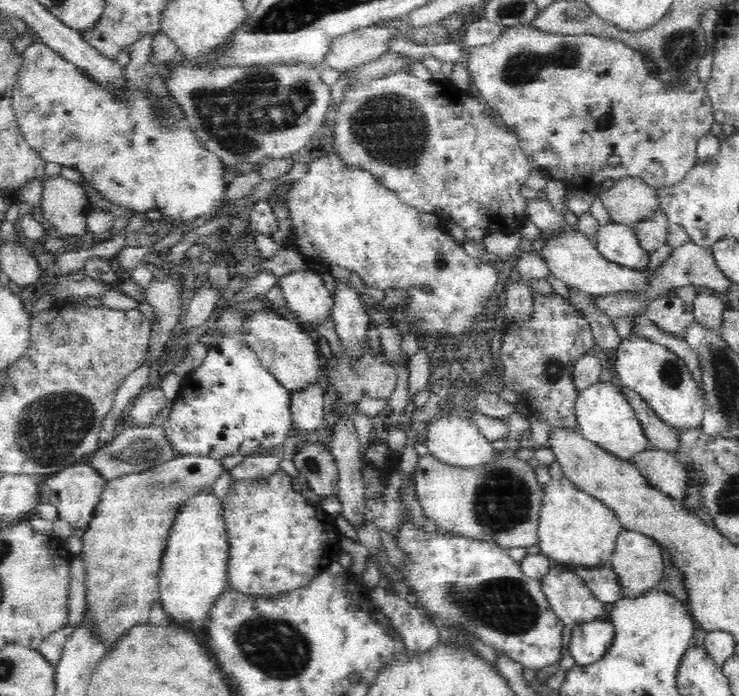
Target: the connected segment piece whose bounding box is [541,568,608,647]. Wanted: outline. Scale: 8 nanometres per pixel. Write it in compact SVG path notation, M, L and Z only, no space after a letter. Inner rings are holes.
M551 568L544 578L541 578L543 591L546 593L553 611L558 615L561 624L565 626L563 632L563 646L568 647L571 643L571 636L575 626L586 624L592 621L605 621L608 610L604 602L598 600L586 581L574 571L562 571Z

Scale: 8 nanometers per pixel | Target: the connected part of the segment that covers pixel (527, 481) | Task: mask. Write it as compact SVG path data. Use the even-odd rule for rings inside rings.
M507 438L504 450L494 450L494 460L474 468L452 466L442 462L433 454L427 453L419 457L415 479L417 497L425 513L433 518L439 526L456 532L460 537L479 541L494 542L505 549L528 548L538 543L538 512L542 506L544 495L542 483L536 476L536 469L527 460L518 456L520 438Z

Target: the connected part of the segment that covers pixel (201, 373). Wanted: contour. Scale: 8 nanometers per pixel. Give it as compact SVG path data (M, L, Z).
M219 337L212 339L206 346L207 352L202 364L192 372L194 384L204 392L194 392L194 398L184 398L188 406L180 406L180 400L174 400L170 416L163 424L169 441L176 445L177 451L182 455L200 455L215 459L220 459L226 454L244 457L280 447L287 438L293 422L289 389L260 364L256 353L242 339Z

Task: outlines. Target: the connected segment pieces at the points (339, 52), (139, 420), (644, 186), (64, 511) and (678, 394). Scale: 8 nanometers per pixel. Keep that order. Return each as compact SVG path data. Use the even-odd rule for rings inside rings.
M370 26L338 34L330 38L330 44L326 46L322 58L322 65L334 68L340 74L344 71L354 71L386 53L389 50L387 41L392 36L397 34L390 29Z
M160 387L142 391L132 401L132 409L128 414L132 423L129 426L144 428L154 424L154 418L166 402L165 394Z
M624 177L614 181L608 190L597 187L595 194L606 207L610 222L634 225L652 215L659 207L656 189L640 177Z
M78 462L40 478L40 482L43 484L50 504L56 509L58 518L68 522L73 529L84 530L92 518L92 512L98 504L98 496L100 496L106 481L90 465Z
M633 333L621 340L615 351L614 366L618 383L622 387L638 393L664 422L678 429L700 428L705 415L700 389L693 379L691 370L678 355L661 343Z

